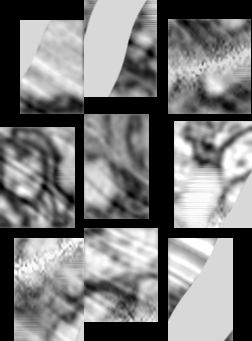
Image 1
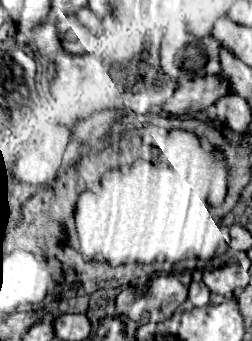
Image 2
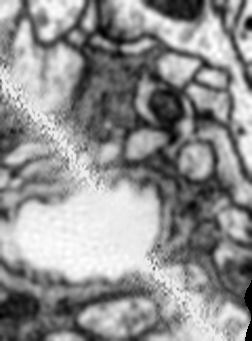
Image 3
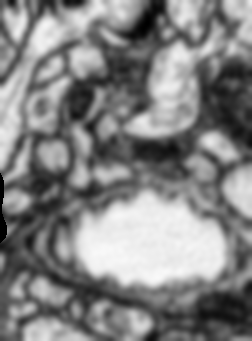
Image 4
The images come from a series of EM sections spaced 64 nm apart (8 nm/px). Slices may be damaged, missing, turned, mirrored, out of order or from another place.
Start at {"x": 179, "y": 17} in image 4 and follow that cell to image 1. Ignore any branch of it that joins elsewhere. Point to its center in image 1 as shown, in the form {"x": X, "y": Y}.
{"x": 22, "y": 174}

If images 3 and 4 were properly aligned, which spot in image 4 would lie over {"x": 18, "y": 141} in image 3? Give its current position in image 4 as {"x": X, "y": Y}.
{"x": 216, "y": 124}

